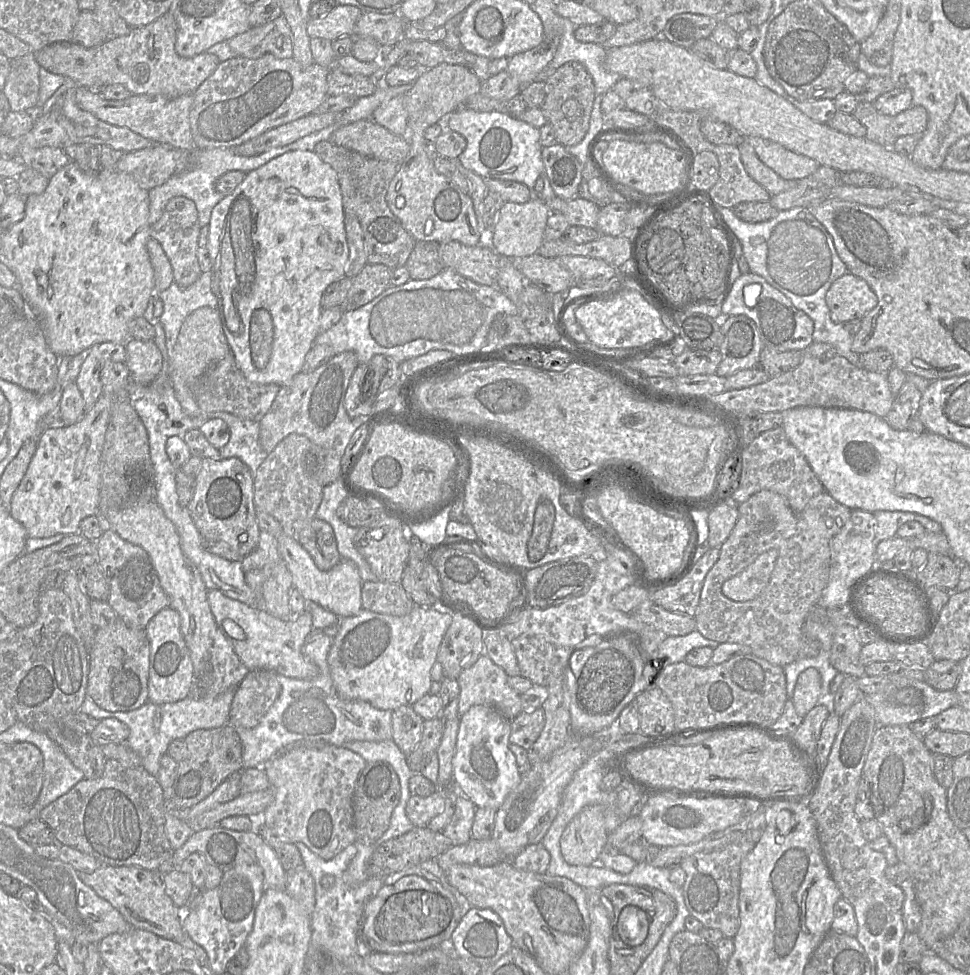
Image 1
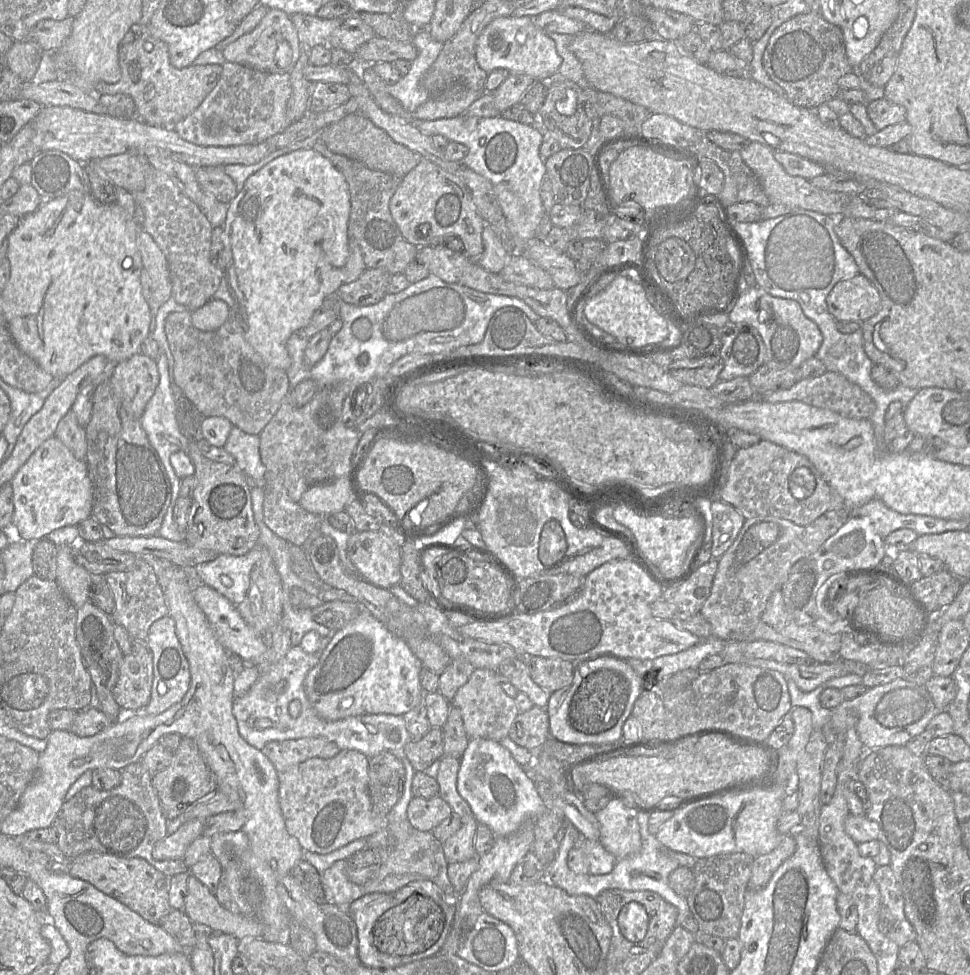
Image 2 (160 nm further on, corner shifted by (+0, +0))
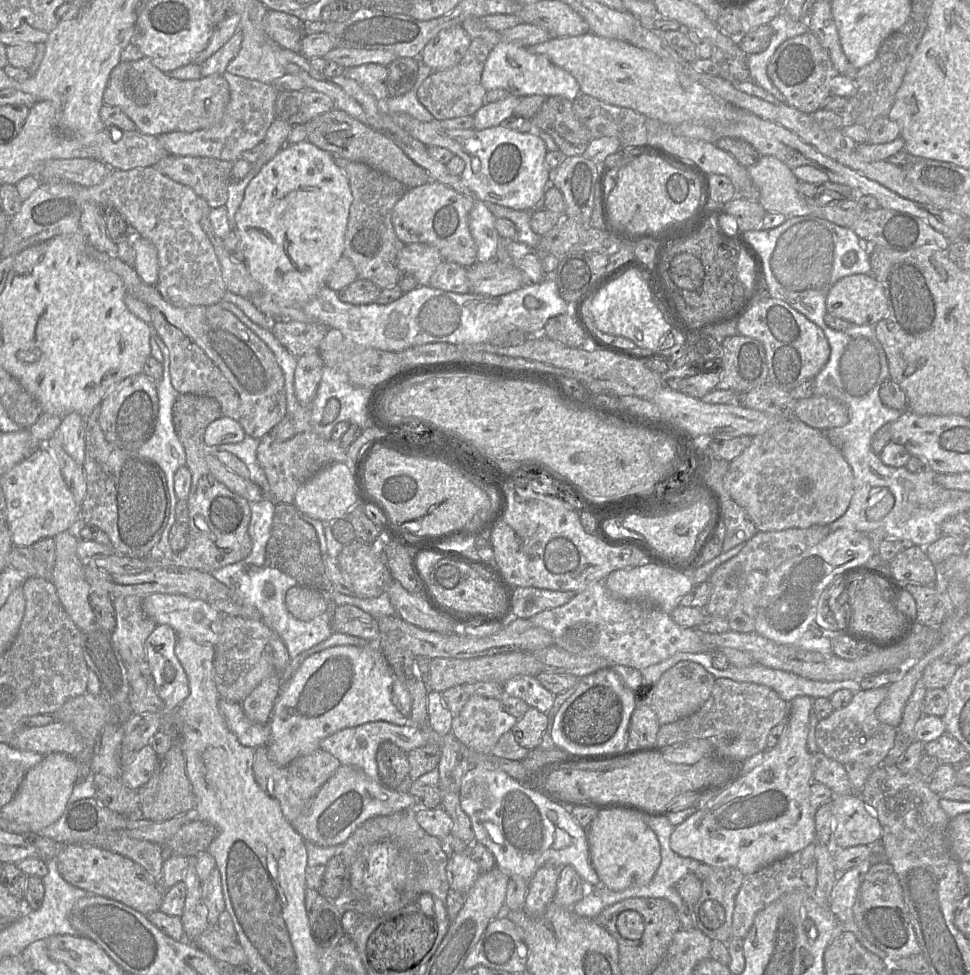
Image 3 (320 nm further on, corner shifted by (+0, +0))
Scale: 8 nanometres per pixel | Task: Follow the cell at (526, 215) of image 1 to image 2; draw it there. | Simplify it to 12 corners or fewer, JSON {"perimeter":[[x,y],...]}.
{"perimeter":[[372,65],[360,77],[384,112],[467,146],[492,183],[514,252],[544,217],[543,134],[502,116],[416,119]]}

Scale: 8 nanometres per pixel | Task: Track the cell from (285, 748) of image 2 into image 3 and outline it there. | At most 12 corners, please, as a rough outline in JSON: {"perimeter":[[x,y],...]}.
{"perimeter":[[320,748],[279,766],[255,749],[258,785],[292,824],[340,765]]}

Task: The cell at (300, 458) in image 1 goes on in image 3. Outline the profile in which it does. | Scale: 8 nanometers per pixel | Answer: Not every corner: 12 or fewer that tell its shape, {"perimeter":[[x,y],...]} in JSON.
{"perimeter":[[224,616],[213,661],[221,699],[242,703],[289,661],[261,619]]}

